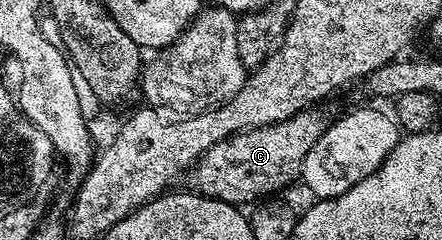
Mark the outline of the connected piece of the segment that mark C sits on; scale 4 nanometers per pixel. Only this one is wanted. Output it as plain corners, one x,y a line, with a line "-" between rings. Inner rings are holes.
308,108
289,120
269,124
252,130
242,130
232,138
221,140
209,148
190,171
189,178
195,181
194,189
206,198
219,198
230,206
246,207
246,202
258,203
258,198
267,198
290,182
300,181
305,156
317,144
319,137
329,125
319,108

